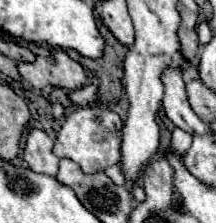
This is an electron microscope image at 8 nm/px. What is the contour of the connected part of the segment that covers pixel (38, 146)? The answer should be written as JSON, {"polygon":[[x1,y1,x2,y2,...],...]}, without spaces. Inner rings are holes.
{"polygon":[[32,130,28,134,26,148,24,148,24,160,28,162,30,170,56,176,58,156,52,154,52,146,54,146,54,140,44,130]]}

